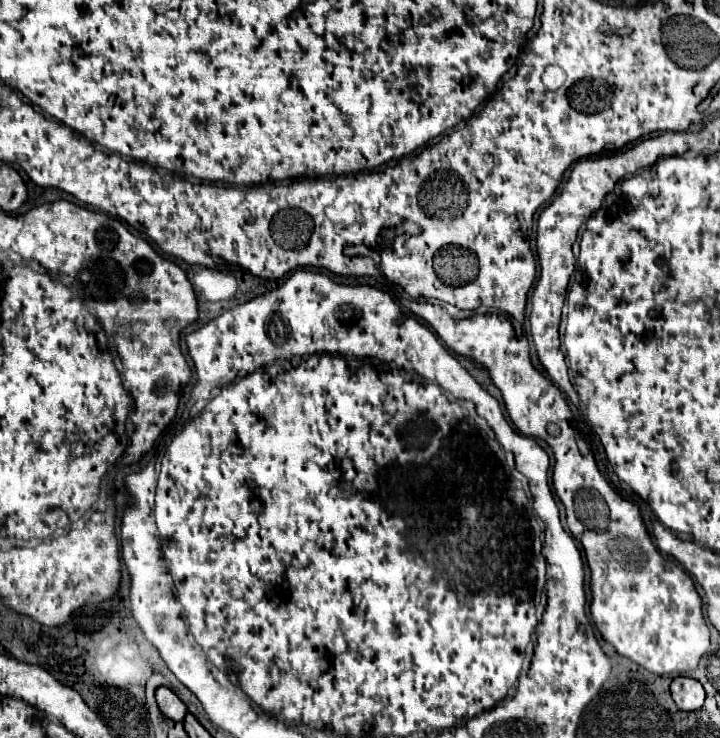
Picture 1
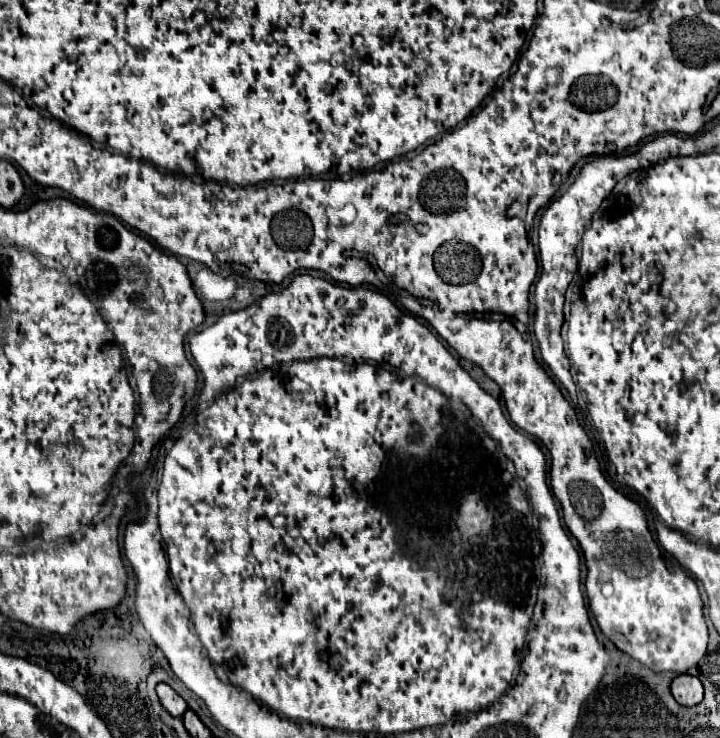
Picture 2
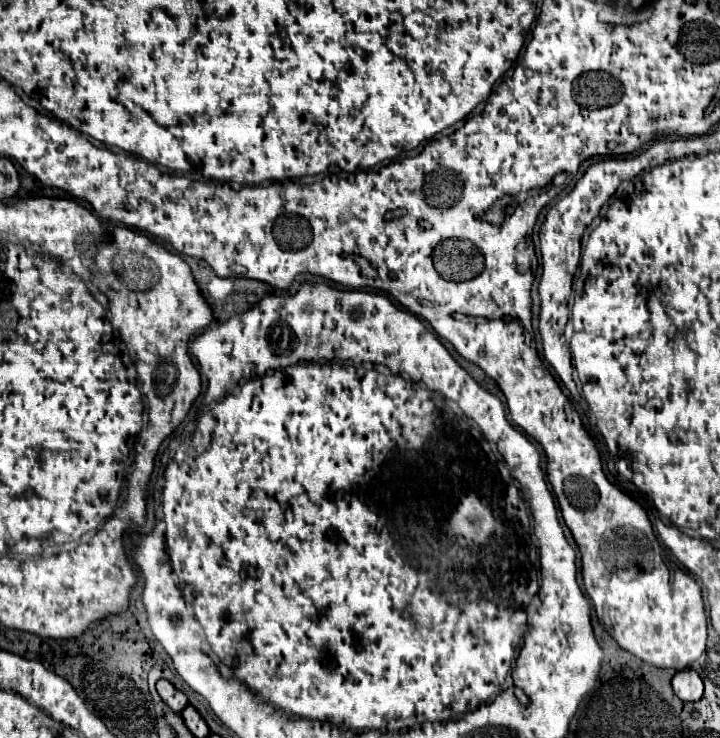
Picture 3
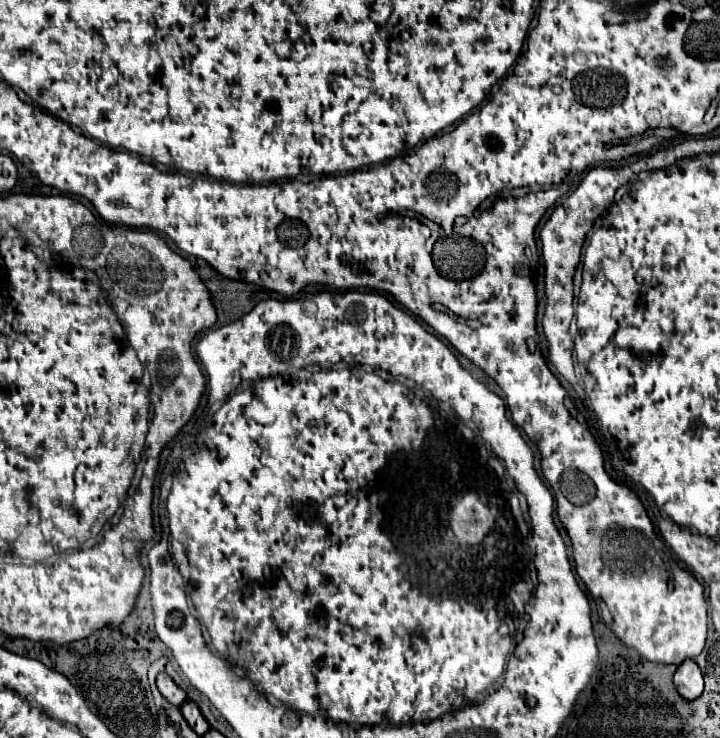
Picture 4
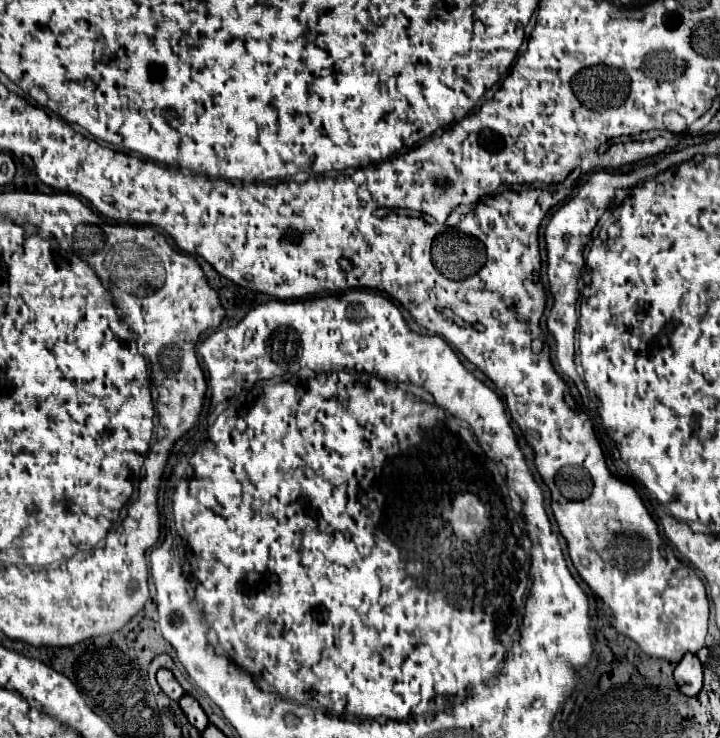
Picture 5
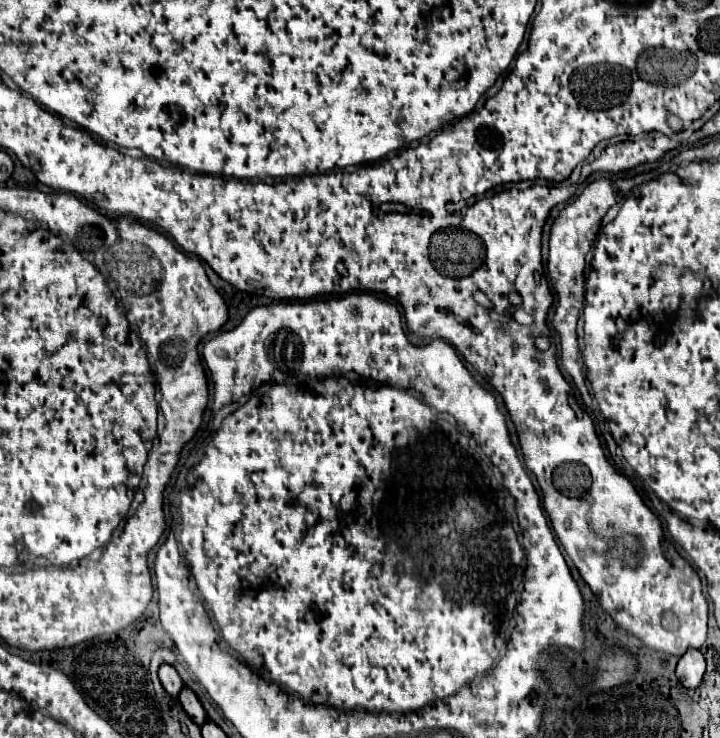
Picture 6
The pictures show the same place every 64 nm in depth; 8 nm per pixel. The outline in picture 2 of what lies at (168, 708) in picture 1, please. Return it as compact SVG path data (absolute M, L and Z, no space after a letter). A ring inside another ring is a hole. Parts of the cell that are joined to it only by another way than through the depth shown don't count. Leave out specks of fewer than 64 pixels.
M158 684L158 686L156 686L156 692L158 692L158 698L160 698L162 706L164 706L172 716L182 716L182 714L188 710L186 700L184 700L180 694L176 694L168 684Z

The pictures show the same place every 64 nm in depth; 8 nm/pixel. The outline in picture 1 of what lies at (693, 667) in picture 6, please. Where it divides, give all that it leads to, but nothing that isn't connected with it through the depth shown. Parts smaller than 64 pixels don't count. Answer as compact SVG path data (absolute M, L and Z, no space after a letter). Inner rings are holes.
M678 676L672 680L672 698L680 710L698 710L704 704L704 688L698 680L688 676Z

